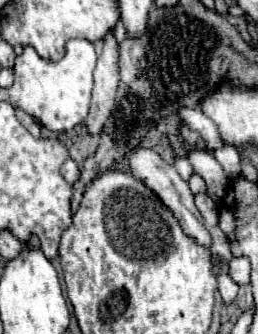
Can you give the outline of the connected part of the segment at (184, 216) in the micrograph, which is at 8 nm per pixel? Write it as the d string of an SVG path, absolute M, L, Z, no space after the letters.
M136 147L134 153L130 155L130 163L128 163L128 165L130 165L130 175L134 175L136 179L140 179L150 191L154 191L154 193L160 197L160 201L174 213L174 217L178 219L182 231L184 231L190 239L194 239L198 245L210 249L210 247L212 247L212 235L210 235L210 231L206 229L204 217L202 217L202 213L198 211L198 207L196 207L196 203L194 203L194 195L192 195L192 191L190 191L190 187L188 187L188 181L184 181L184 179L178 175L178 171L176 171L168 161L164 161L156 151L146 149L146 147Z

